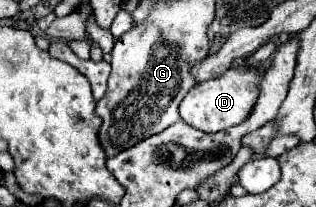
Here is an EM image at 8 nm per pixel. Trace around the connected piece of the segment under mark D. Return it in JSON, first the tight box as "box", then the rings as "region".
{"box":[180,65,264,133],"region":[[[240,65],[236,69],[228,69],[228,73],[224,73],[218,79],[196,83],[180,103],[182,121],[206,133],[216,133],[242,123],[250,115],[252,105],[258,97],[258,85],[262,75],[264,69],[250,69],[250,67],[246,69]]]}

